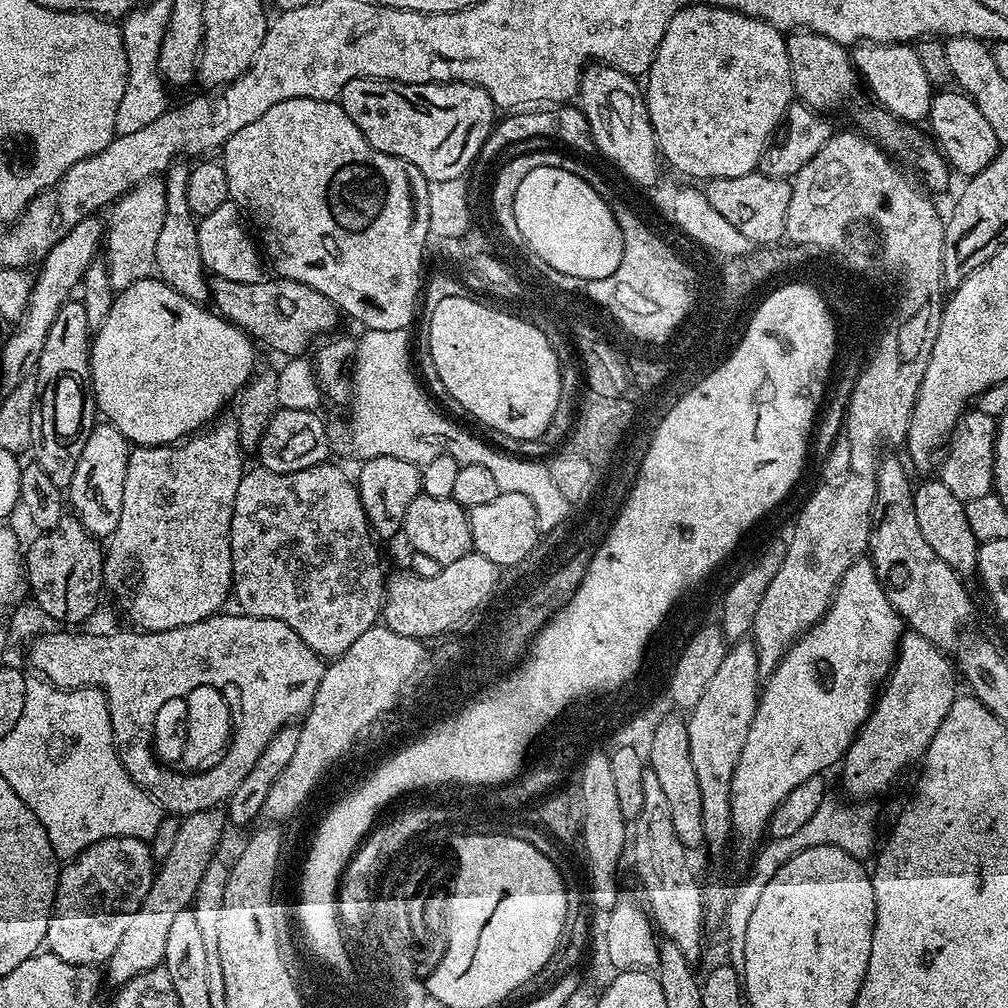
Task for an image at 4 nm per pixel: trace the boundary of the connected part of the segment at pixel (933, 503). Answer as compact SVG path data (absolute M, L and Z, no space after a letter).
M932 478L925 484L915 485L912 497L914 498L914 514L918 514L918 530L922 530L922 538L930 542L934 554L946 562L961 578L971 577L976 570L976 555L980 544L974 530L970 530L970 522L966 518L965 501L960 500L938 478Z

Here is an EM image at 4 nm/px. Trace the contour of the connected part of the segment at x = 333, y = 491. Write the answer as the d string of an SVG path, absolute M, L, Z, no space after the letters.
M333 462L315 464L306 470L294 470L290 474L278 474L274 470L256 466L254 470L245 471L238 482L238 490L234 498L234 514L230 522L230 554L232 555L232 590L234 600L240 603L239 611L246 616L258 618L274 618L286 622L294 634L310 646L321 658L335 658L341 656L350 646L354 646L357 638L362 638L366 630L370 630L381 619L382 601L386 587L385 573L380 573L380 556L376 553L377 541L368 527L368 519L364 513L364 507L360 501L360 493L357 492L353 477L347 476L338 465Z

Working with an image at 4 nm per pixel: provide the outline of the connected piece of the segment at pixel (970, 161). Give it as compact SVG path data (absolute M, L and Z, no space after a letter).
M940 90L933 95L927 123L932 124L932 132L937 140L935 143L944 159L947 160L949 169L953 173L961 172L964 178L971 178L982 170L986 170L986 166L994 162L996 153L1002 147L990 122L982 118L982 110L978 110L976 103L959 90Z

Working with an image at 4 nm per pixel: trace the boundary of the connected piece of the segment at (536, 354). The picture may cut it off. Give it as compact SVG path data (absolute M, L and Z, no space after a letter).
M465 294L451 296L449 300L438 302L438 306L430 309L432 317L428 320L428 352L432 355L432 368L436 371L436 376L440 379L440 384L477 420L480 424L485 424L488 428L493 428L500 436L509 436L512 442L519 440L533 440L546 431L548 416L552 416L552 408L556 408L556 360L552 360L552 352L548 352L548 344L544 344L544 336L540 332L532 332L532 320L526 318L519 320L516 316L511 316L508 312L499 312L496 308L491 308L488 304L479 304L476 300L471 300Z

